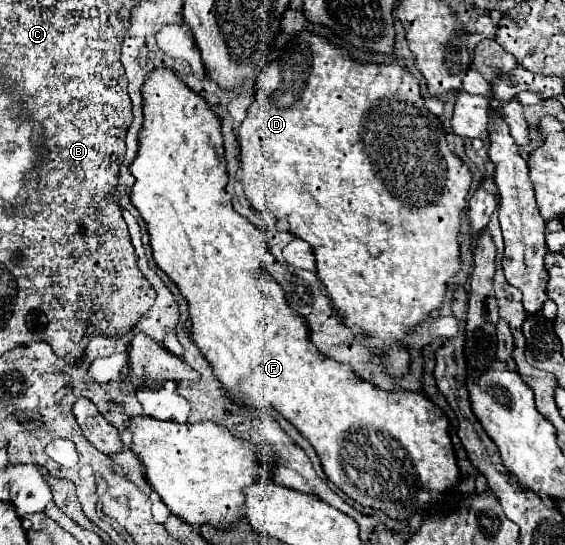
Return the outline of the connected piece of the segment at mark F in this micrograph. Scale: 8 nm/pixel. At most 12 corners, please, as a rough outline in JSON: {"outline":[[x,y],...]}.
{"outline":[[143,84],[131,202],[231,400],[361,506],[459,484],[447,416],[315,350],[231,206],[221,122]]}

